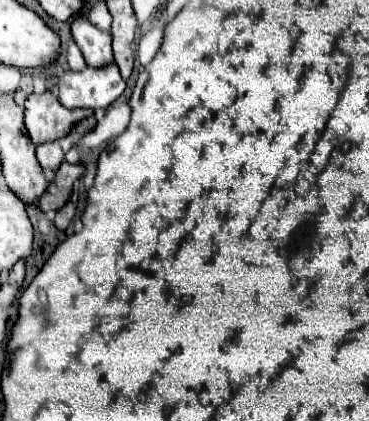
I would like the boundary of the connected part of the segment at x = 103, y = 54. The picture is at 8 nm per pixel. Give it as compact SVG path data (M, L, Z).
M78 17L72 23L72 37L90 67L100 69L114 61L112 45L110 45L112 35L96 29L86 17Z

